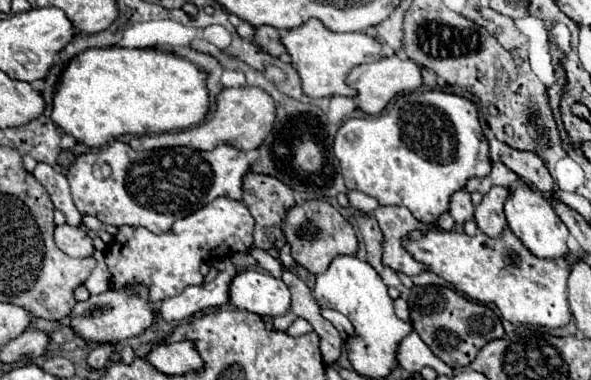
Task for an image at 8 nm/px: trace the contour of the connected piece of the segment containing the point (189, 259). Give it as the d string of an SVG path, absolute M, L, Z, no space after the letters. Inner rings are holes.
M226 196L216 198L198 212L178 220L170 232L152 234L142 226L122 226L116 236L114 250L106 252L106 264L114 278L114 286L122 288L130 282L144 282L150 288L150 300L156 304L180 294L186 286L200 284L200 262L206 258L230 256L246 252L252 246L254 218L242 200Z

